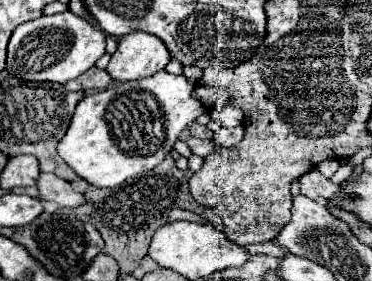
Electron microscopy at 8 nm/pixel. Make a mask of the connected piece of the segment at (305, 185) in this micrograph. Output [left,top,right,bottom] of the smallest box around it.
[300,168,344,200]

